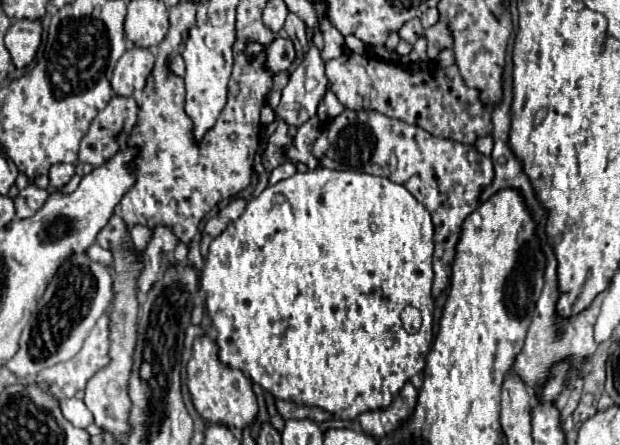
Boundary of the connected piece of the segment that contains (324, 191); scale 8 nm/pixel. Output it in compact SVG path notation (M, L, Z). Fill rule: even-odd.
M317 168L305 174L297 172L295 176L281 180L275 186L267 186L257 198L249 200L245 212L211 242L200 273L200 289L207 296L205 308L213 328L217 330L215 342L219 346L219 360L229 368L241 368L255 384L273 394L273 398L295 402L299 406L323 408L325 412L331 412L335 420L357 420L359 414L367 410L387 408L391 398L399 394L405 382L423 372L425 358L433 342L433 252L434 226L429 212L413 198L407 188L391 182L389 178ZM409 304L419 306L423 316L423 326L417 334L407 334L401 326L399 314Z

